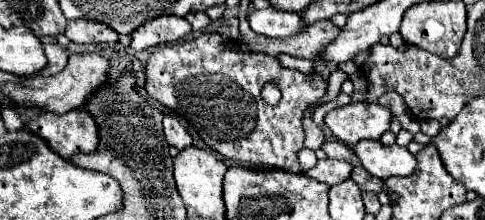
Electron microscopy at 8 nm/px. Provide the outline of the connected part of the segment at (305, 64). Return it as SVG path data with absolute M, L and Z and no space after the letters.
M279 57L279 61L281 61L281 65L285 65L285 67L289 67L289 69L297 69L297 71L301 71L301 73L305 73L305 75L311 75L311 73L313 73L313 63L307 61L307 59Z

